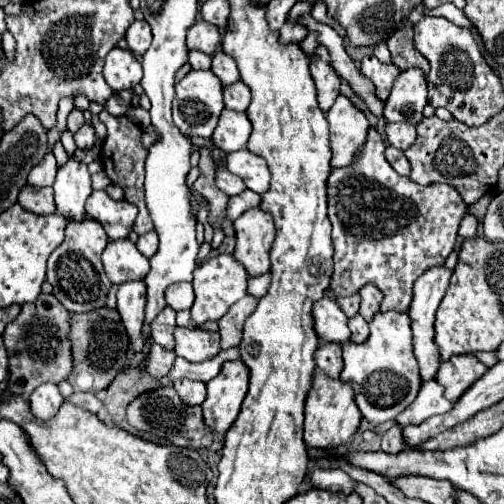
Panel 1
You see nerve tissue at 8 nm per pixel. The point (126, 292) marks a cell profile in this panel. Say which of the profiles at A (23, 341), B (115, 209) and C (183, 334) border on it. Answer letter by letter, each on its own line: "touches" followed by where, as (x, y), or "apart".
A: apart
B: apart
C: apart

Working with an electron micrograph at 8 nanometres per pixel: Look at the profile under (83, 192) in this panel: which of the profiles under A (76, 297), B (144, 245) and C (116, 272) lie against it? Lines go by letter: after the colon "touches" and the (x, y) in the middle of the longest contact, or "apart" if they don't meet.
A: touches (77, 221)
B: apart
C: apart

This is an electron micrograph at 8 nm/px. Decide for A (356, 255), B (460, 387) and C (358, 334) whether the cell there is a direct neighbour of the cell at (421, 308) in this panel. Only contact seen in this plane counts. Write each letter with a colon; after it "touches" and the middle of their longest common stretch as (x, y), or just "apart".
A: touches (416, 281)
B: touches (437, 370)
C: apart

